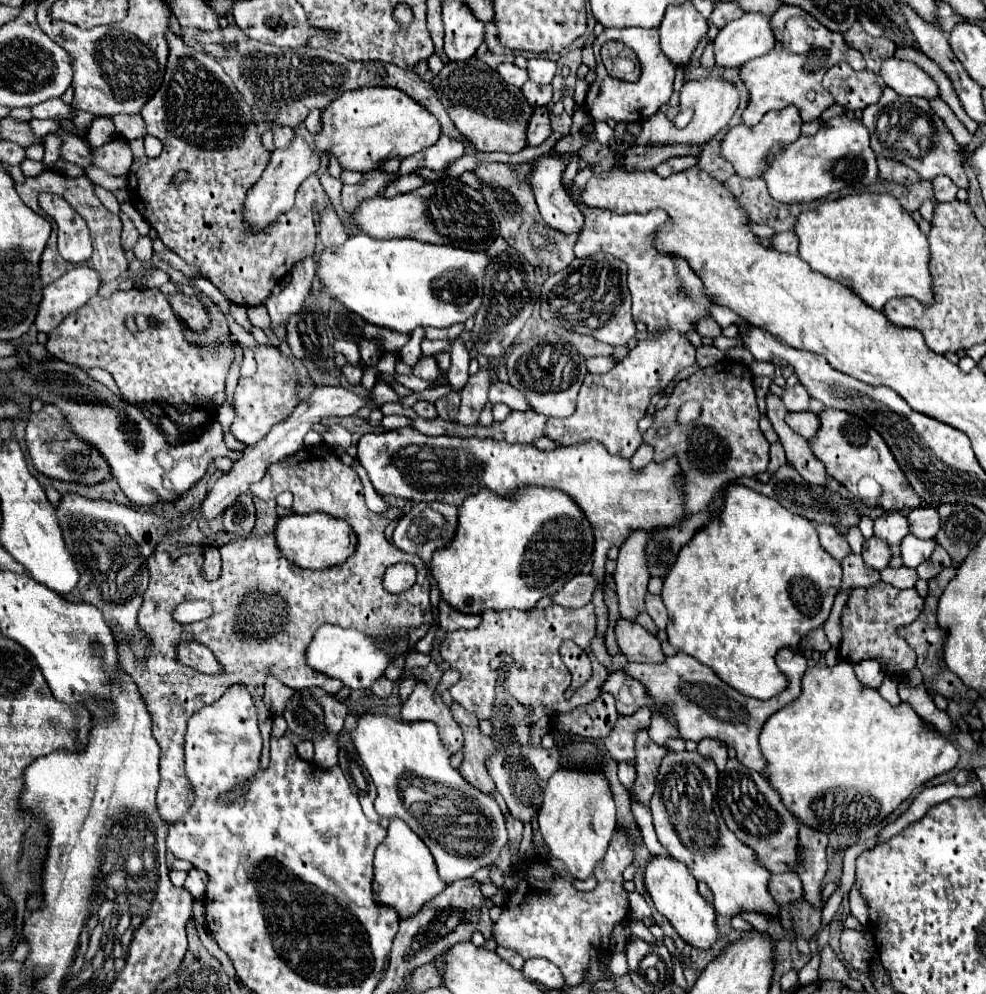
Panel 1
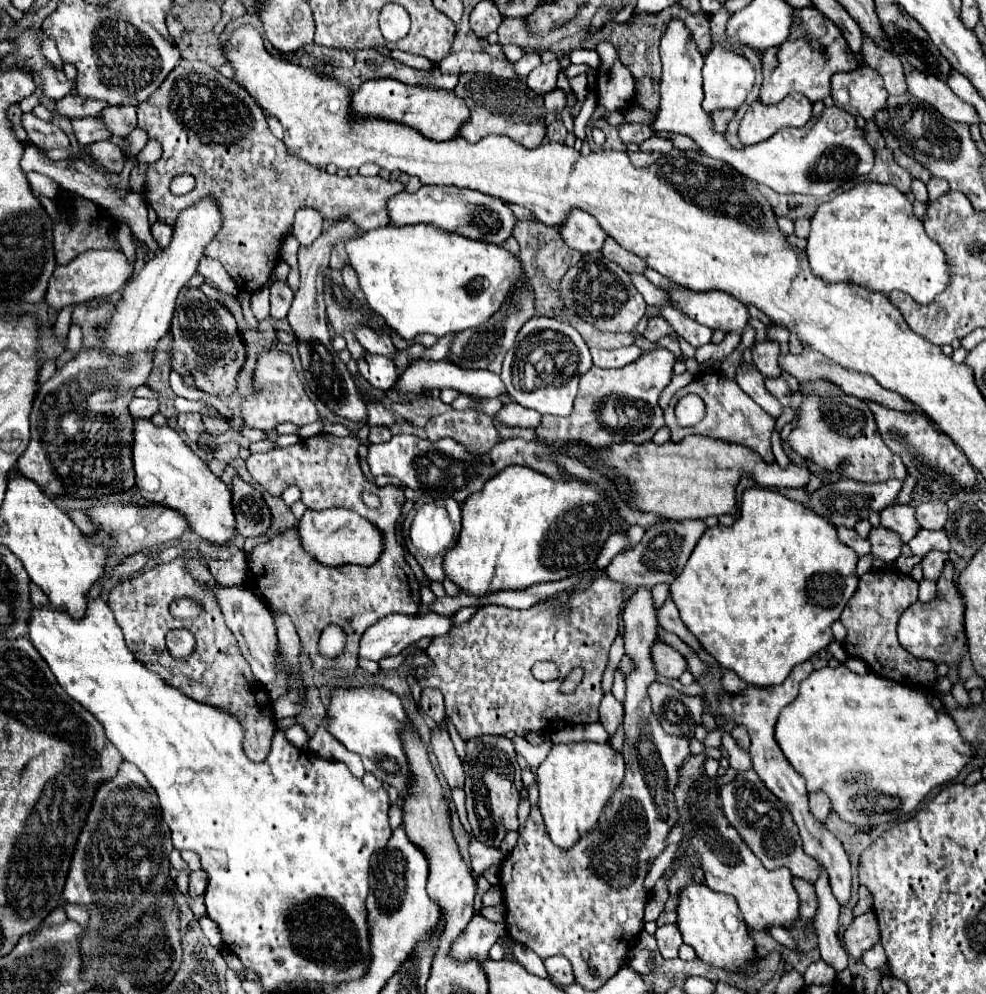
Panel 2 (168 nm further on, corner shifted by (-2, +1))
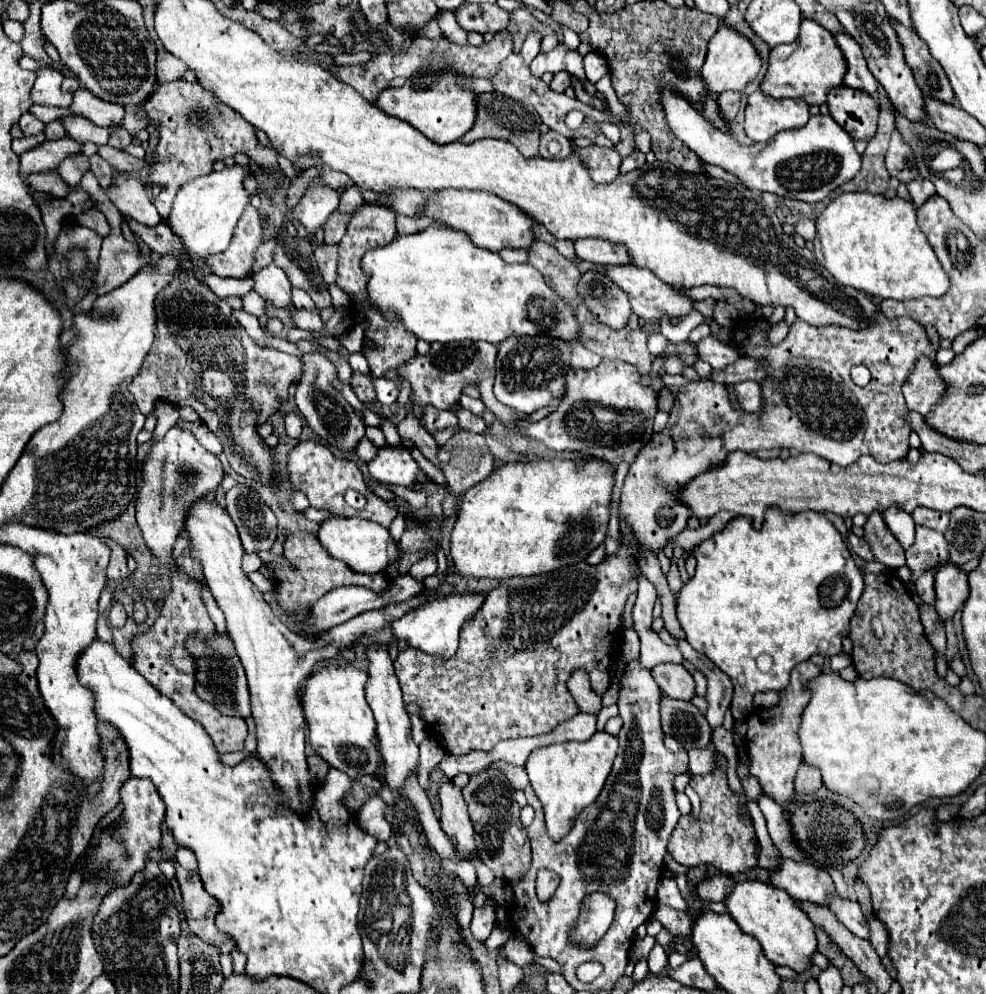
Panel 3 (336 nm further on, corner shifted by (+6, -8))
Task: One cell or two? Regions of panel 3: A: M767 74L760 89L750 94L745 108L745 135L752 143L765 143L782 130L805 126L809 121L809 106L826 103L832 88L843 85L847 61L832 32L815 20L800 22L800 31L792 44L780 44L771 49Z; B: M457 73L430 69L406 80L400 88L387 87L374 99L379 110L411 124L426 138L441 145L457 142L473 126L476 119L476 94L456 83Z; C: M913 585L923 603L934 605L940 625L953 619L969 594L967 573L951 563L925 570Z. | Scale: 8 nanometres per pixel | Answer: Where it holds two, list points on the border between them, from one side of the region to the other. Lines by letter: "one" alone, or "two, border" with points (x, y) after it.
A: two, border (759, 89), (772, 97), (801, 98), (809, 105)
B: one
C: two, border (936, 569), (933, 577), (934, 604)

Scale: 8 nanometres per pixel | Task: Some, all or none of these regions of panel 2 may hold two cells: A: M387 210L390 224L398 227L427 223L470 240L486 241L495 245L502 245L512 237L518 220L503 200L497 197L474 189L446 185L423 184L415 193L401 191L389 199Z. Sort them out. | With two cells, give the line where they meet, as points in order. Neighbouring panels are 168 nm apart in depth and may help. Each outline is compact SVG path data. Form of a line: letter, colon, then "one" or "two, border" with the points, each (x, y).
A: one

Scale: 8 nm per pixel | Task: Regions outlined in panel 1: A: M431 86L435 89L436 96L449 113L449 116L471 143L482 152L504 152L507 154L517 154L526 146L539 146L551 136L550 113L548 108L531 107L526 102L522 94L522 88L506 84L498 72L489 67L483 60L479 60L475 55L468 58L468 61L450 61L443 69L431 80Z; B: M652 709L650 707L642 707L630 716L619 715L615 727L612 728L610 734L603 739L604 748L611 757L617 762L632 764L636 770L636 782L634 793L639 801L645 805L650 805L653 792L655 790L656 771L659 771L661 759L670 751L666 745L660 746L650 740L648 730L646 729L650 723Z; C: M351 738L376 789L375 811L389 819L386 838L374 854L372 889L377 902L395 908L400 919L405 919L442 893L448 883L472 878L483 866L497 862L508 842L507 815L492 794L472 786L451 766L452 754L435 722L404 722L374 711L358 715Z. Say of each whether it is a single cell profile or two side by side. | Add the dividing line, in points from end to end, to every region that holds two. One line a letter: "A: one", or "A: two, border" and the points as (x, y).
A: two, border (534, 109), (527, 120), (524, 131), (526, 145)
B: two, border (645, 729), (643, 728), (636, 735), (634, 765)
C: two, border (389, 819), (391, 817), (398, 817), (421, 840), (434, 860), (438, 875), (447, 883)

